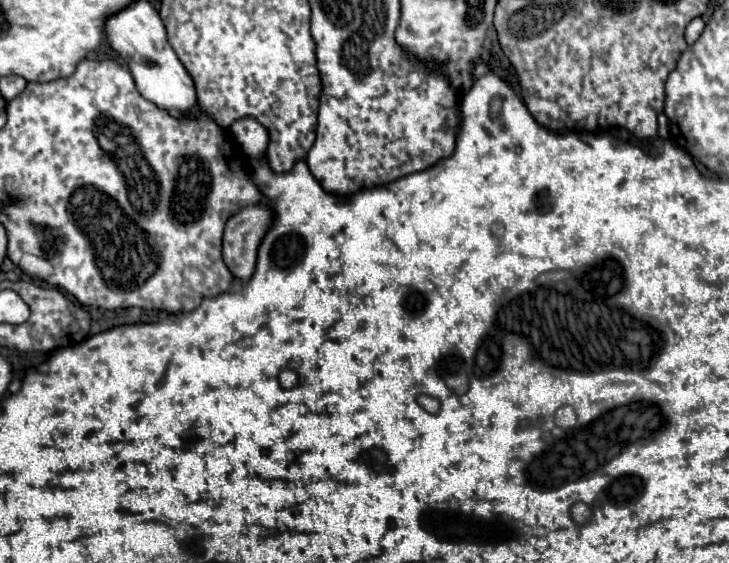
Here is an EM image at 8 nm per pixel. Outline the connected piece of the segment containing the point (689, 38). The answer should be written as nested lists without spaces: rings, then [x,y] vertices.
[[[694,18],[694,20],[686,26],[686,42],[688,42],[688,44],[696,42],[696,38],[702,34],[702,30],[704,30],[702,18]]]

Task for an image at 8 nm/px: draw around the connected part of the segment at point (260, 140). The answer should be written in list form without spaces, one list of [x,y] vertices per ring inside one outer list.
[[[254,118],[236,120],[230,126],[230,132],[250,158],[254,158],[254,160],[264,158],[264,152],[266,152],[266,146],[268,146],[268,132]]]

